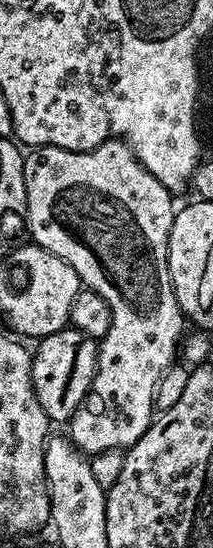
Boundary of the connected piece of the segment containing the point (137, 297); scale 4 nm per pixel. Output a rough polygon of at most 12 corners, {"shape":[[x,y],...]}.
{"shape":[[122,140],[23,157],[30,239],[111,311],[65,428],[126,450],[185,317],[177,211]]}

